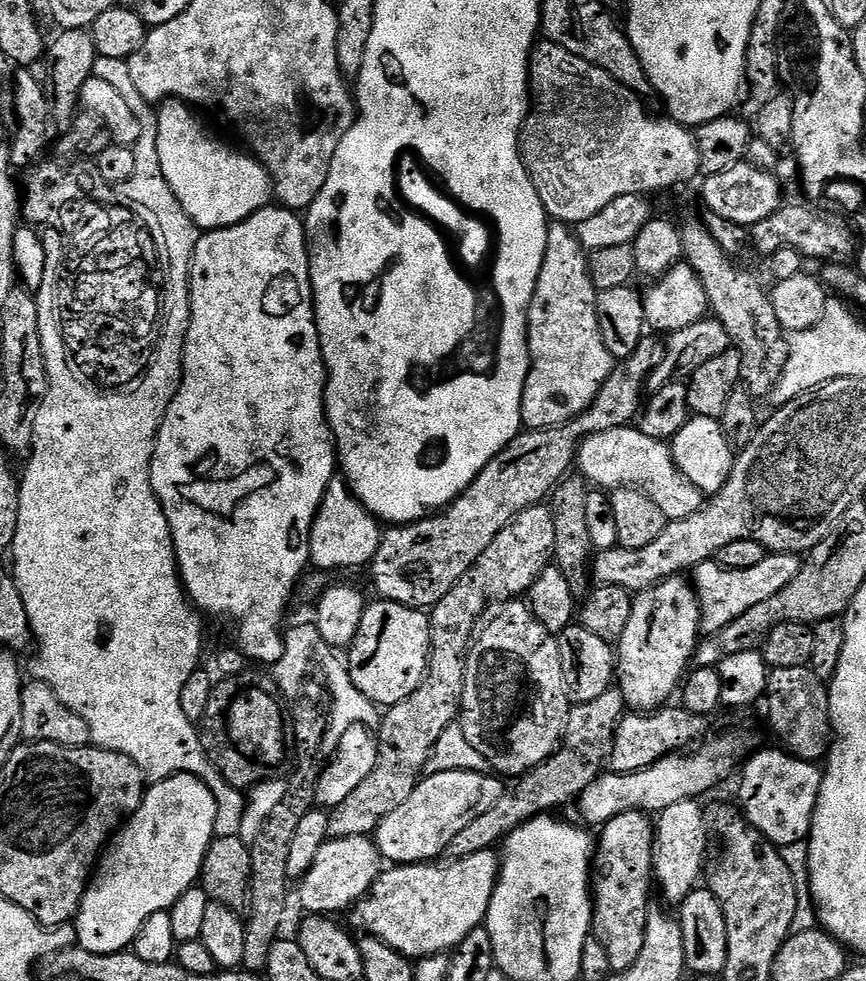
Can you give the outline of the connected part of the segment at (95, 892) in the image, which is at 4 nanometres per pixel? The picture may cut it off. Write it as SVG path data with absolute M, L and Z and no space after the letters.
M190 775L172 776L169 780L157 780L145 791L144 801L138 806L138 810L127 817L126 823L113 835L108 841L90 879L88 889L84 892L84 897L80 903L80 913L75 918L76 925L76 944L81 948L90 950L99 956L106 954L114 954L115 952L123 952L131 949L134 938L138 934L138 930L142 930L142 922L146 922L146 918L150 918L150 914L158 914L171 909L174 902L178 902L180 895L187 888L193 887L200 879L200 867L204 861L204 855L208 847L212 845L214 839L215 824L215 800L214 796L198 777Z

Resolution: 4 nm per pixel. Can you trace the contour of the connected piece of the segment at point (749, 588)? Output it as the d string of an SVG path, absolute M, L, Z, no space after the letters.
M770 554L758 566L750 566L750 570L726 570L717 564L715 559L704 564L697 564L694 569L694 589L700 603L700 631L711 634L730 626L734 618L746 614L750 606L758 606L758 602L766 602L766 598L774 598L778 590L790 586L800 573L802 560L796 554Z

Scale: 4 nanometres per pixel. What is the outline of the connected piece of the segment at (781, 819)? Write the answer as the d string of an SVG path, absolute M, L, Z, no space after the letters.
M787 751L760 752L745 759L740 776L738 807L750 826L781 849L794 842L805 842L812 835L814 810L824 781L824 773L811 760L797 760Z

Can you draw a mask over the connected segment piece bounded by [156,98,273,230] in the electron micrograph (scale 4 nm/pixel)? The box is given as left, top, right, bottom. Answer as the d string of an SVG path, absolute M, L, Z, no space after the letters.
M175 98L163 101L156 113L158 162L162 162L162 174L174 190L174 198L182 202L182 210L190 214L197 228L211 230L234 226L259 208L269 207L273 190L268 171L247 151L235 152L230 145L215 140L195 114L183 100Z

